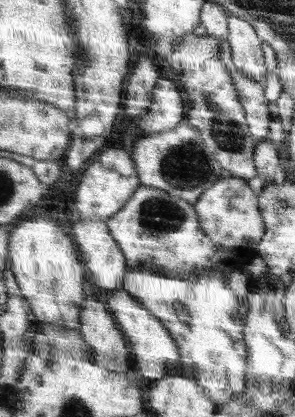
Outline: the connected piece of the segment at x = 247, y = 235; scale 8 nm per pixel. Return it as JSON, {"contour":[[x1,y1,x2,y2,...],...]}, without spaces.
{"contour":[[232,175,221,178,211,189,208,189,196,203,197,211,204,230,218,244,232,250,242,251,245,248,256,250,268,232,264,213,261,211,260,194,251,189,249,180]]}

